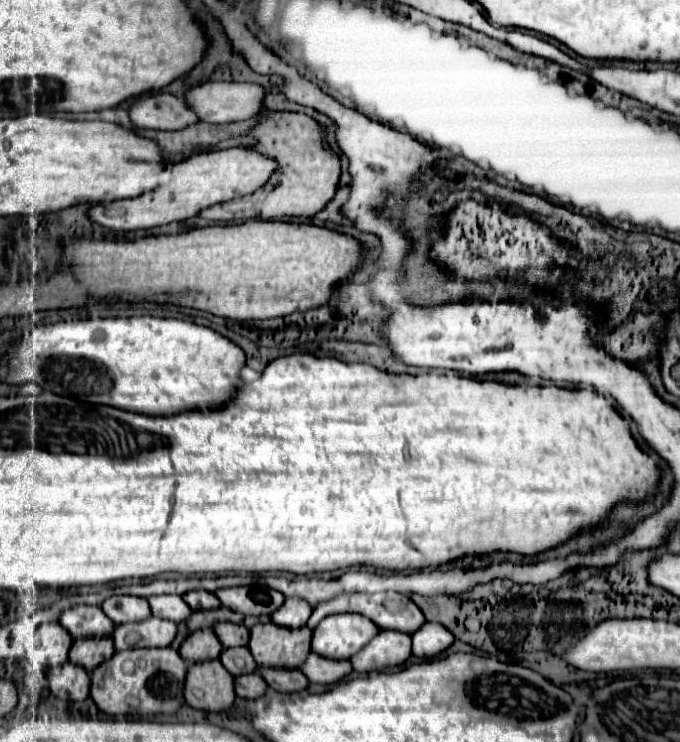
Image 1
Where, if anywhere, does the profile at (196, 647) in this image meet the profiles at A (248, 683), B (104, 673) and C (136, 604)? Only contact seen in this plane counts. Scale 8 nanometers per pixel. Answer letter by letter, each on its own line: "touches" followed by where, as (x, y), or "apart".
A: apart
B: touches (182, 658)
C: apart

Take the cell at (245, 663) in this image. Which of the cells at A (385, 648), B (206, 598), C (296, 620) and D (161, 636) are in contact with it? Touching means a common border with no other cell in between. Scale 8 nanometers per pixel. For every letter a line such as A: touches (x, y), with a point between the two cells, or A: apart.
A: apart
B: apart
C: apart
D: apart

